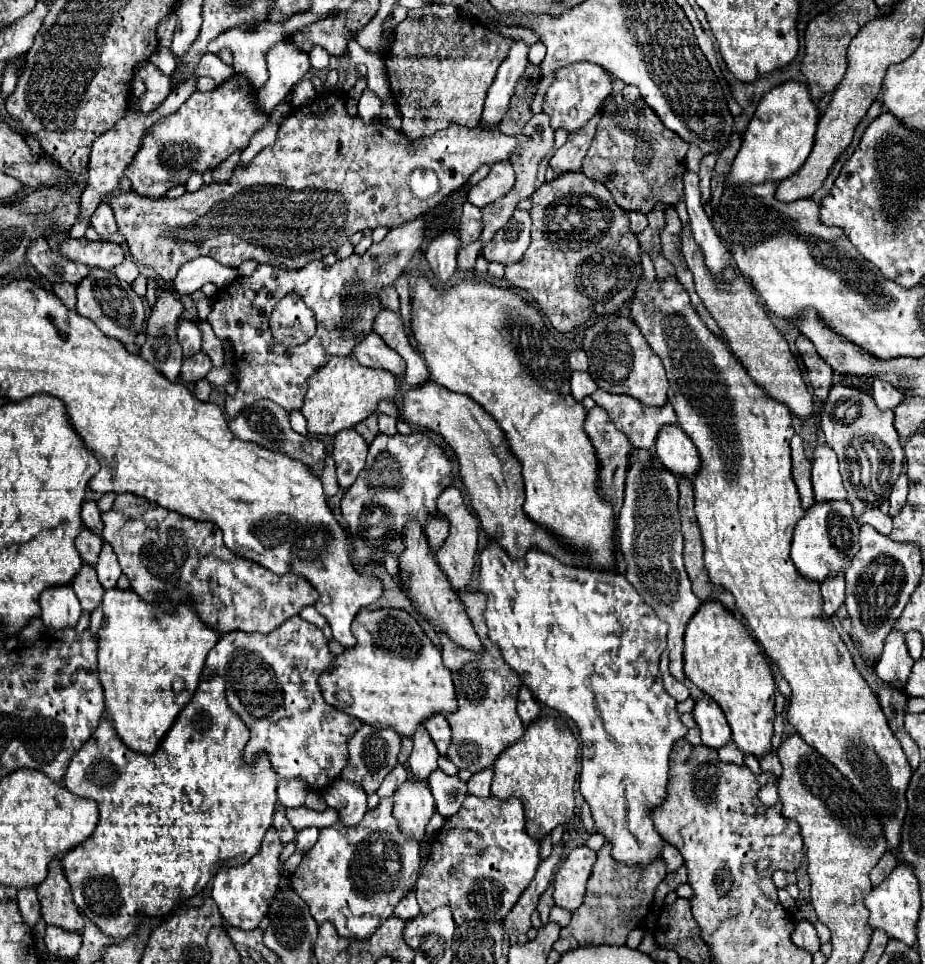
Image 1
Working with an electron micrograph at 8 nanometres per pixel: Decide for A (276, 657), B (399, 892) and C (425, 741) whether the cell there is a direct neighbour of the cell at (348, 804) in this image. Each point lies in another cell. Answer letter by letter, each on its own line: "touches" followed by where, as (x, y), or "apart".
A: touches (328, 784)
B: touches (354, 824)
C: apart

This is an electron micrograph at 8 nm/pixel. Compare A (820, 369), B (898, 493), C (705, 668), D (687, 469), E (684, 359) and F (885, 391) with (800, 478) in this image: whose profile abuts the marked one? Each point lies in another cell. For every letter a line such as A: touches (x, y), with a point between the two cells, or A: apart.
A: apart
B: apart
C: apart
D: apart
E: touches (792, 473)
F: apart

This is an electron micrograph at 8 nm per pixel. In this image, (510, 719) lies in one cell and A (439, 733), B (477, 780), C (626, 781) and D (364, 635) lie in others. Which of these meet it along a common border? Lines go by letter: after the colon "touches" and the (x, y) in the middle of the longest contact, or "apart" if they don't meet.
A: touches (451, 732)
B: touches (481, 768)
C: touches (510, 666)
D: touches (456, 698)

